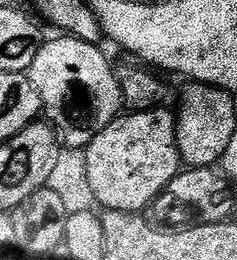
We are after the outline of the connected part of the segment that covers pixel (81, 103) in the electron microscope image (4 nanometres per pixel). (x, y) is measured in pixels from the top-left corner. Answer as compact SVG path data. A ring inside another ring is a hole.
M71 37L56 38L60 39L49 43L47 40L41 46L26 74L40 95L43 118L64 139L68 138L69 144L80 145L117 118L122 107L118 75L97 44Z

